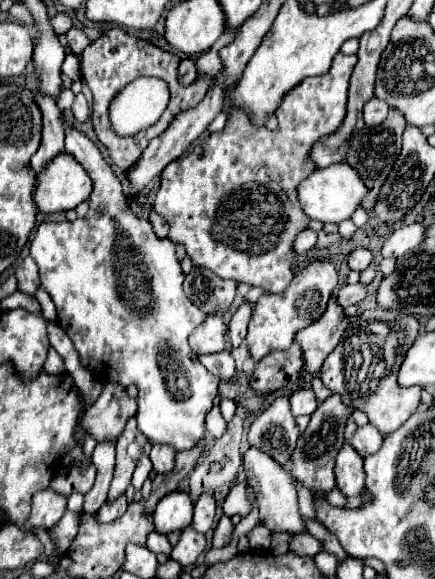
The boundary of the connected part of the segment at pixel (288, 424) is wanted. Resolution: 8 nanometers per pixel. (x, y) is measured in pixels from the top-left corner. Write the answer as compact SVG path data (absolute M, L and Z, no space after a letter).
M278 396L264 412L260 412L248 432L252 446L286 466L298 440L298 424L290 412L288 396Z

